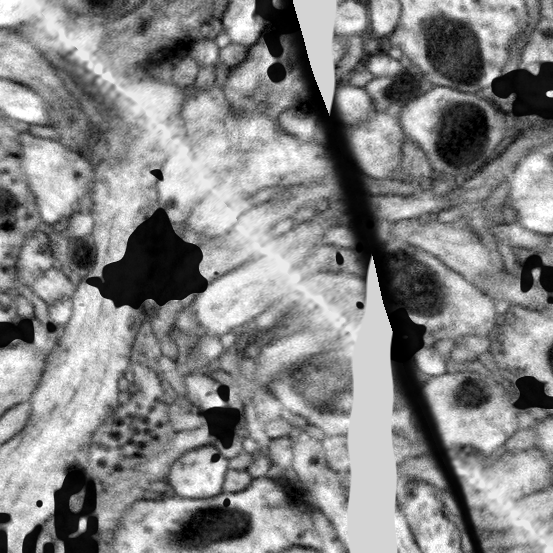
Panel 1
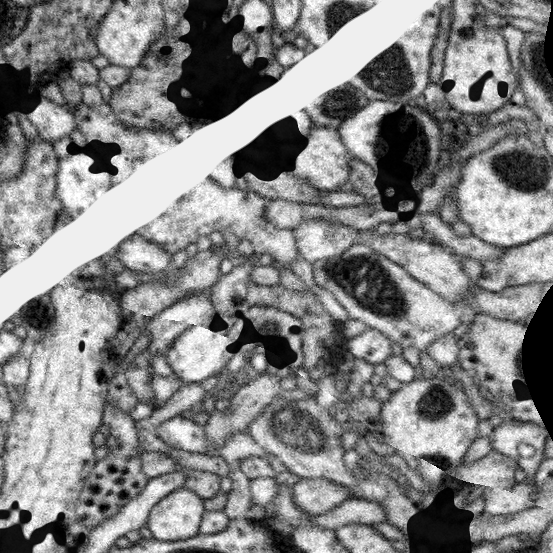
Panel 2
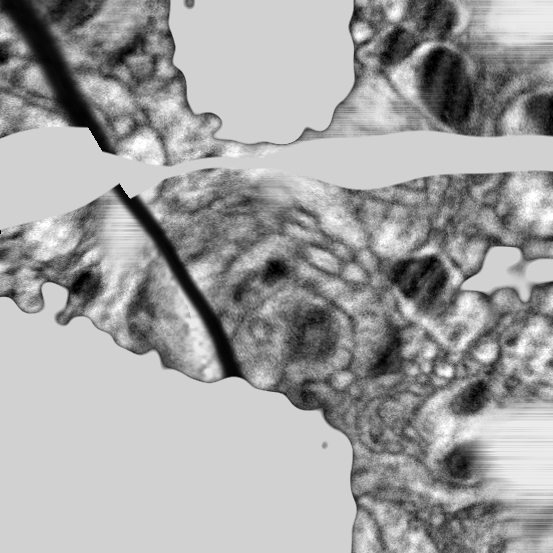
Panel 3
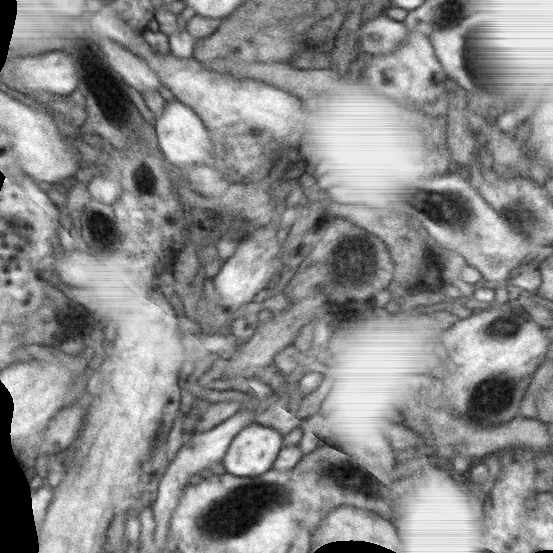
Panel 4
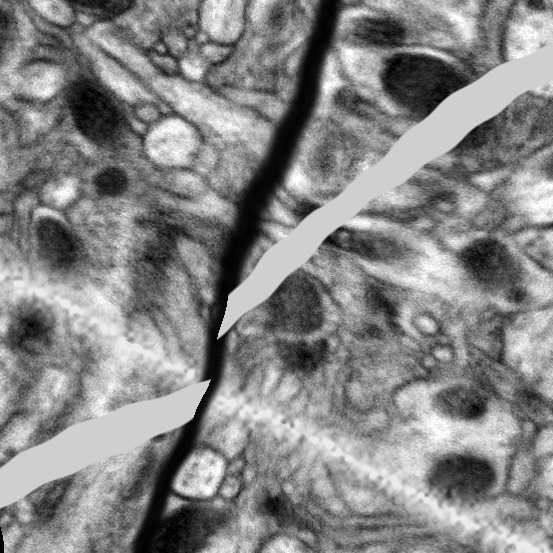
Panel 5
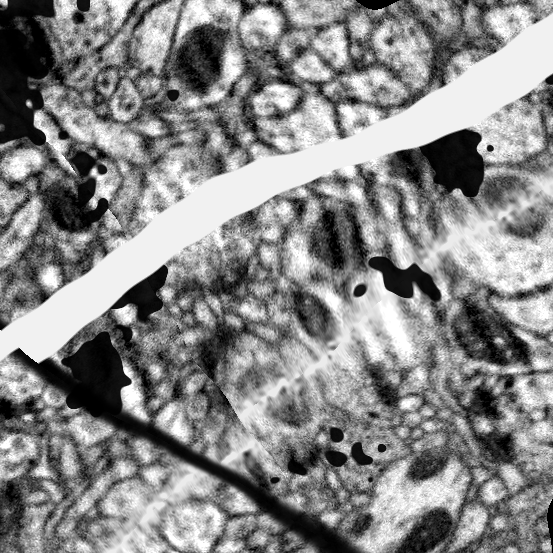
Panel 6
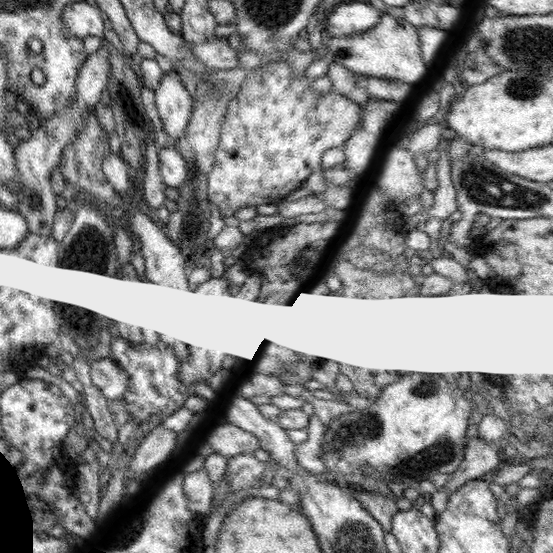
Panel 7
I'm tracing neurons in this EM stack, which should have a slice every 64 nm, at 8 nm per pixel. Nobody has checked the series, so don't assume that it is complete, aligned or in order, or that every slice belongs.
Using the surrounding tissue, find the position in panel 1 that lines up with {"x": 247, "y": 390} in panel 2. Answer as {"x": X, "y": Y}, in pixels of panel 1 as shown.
{"x": 273, "y": 351}

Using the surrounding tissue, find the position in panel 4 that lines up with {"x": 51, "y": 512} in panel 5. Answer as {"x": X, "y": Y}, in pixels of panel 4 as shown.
{"x": 79, "y": 472}

